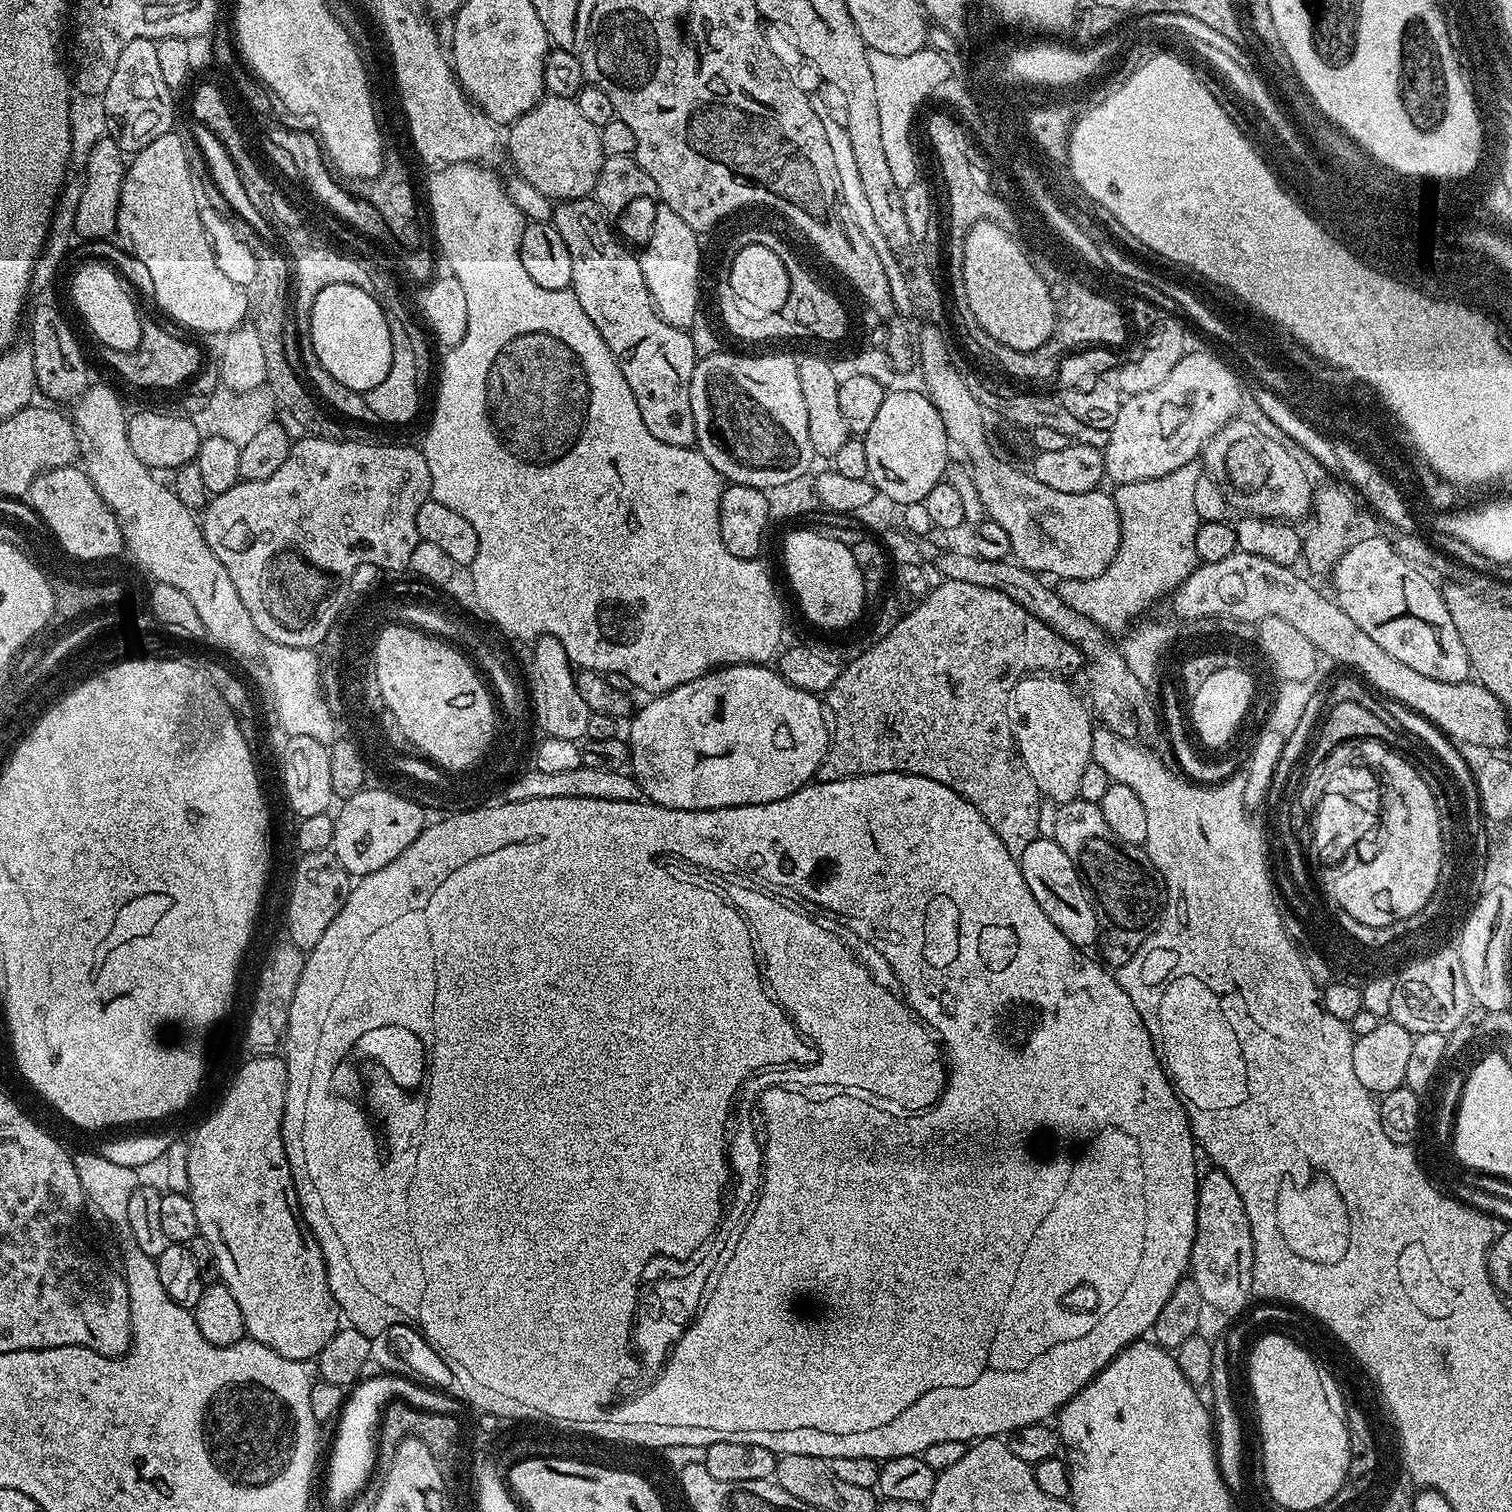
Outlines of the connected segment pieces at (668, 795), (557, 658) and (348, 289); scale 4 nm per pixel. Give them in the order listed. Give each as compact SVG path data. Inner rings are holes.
M734 664L726 668L718 668L715 672L707 672L705 676L694 678L694 682L686 682L669 692L662 692L651 697L649 704L644 704L631 717L632 725L628 728L626 739L630 753L630 772L635 776L638 786L651 803L660 804L663 808L674 810L714 810L715 808L737 808L747 804L765 804L778 802L782 798L790 798L799 788L813 783L820 763L826 759L830 747L830 724L826 719L826 708L821 697L812 692L799 689L788 684L775 667L763 664Z
M538 636L532 648L532 708L536 711L536 724L541 733L550 738L566 738L577 742L588 735L586 722L592 712L578 694L576 675L571 658L562 647L562 642L553 636Z
M358 284L326 286L314 298L310 314L310 334L314 354L342 386L368 393L384 379L391 366L389 317L369 289Z

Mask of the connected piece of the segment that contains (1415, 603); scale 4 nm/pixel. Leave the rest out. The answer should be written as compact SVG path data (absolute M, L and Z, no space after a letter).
M1408 592L1408 596L1402 602L1402 610L1396 610L1394 616L1384 618L1380 622L1380 628L1376 630L1372 630L1372 626L1368 624L1366 634L1370 634L1370 638L1374 638L1374 642L1382 646L1382 650L1386 650L1386 654L1398 658L1398 662L1406 662L1410 670L1418 670L1418 674L1426 674L1426 678L1434 678L1438 682L1467 680L1470 669L1458 630L1440 632L1438 626L1442 624L1436 624L1442 622L1442 618L1450 618L1446 602L1434 602L1428 598L1432 596L1422 596L1422 592Z

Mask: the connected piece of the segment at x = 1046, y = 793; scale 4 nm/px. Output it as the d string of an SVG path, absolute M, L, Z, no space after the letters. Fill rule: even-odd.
M1029 674L1012 687L1010 697L1012 735L1016 737L1016 748L1020 751L1022 762L1026 770L1030 770L1030 778L1034 778L1034 786L1038 786L1041 797L1057 806L1077 799L1082 773L1088 764L1093 763L1094 716L1085 697L1081 693L1080 697L1068 683L1067 679L1057 678L1052 674Z

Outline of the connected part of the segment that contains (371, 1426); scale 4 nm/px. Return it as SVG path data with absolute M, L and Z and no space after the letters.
M397 1374L392 1376L374 1376L361 1379L345 1397L336 1426L336 1438L330 1454L328 1476L326 1478L326 1496L334 1506L342 1506L353 1501L369 1485L374 1466L378 1462L378 1429L383 1409L394 1401L411 1405L412 1408L428 1409L429 1385L420 1383L411 1377Z

